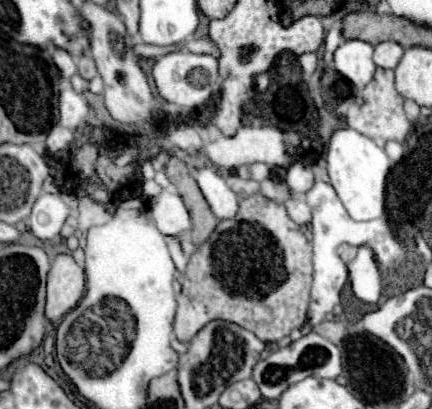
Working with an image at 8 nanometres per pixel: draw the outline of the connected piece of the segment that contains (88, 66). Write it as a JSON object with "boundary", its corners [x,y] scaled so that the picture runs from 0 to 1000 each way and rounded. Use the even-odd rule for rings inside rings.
{"boundary":[[[183,137],[183,142],[178,142],[178,166],[183,166],[188,191],[197,191],[197,196],[211,196],[211,191],[225,186],[220,152],[215,152],[211,142],[201,142],[201,137]]]}

